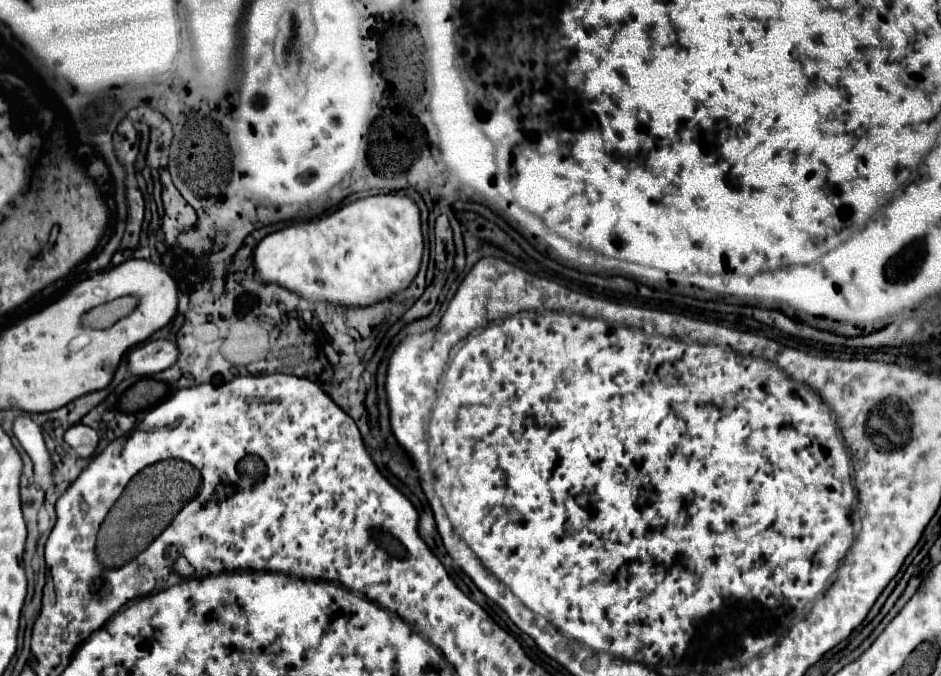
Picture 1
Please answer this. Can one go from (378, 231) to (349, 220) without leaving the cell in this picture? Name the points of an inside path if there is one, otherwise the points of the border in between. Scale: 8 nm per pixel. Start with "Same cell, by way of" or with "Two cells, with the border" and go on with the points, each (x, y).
Same cell, by way of (363, 224)

